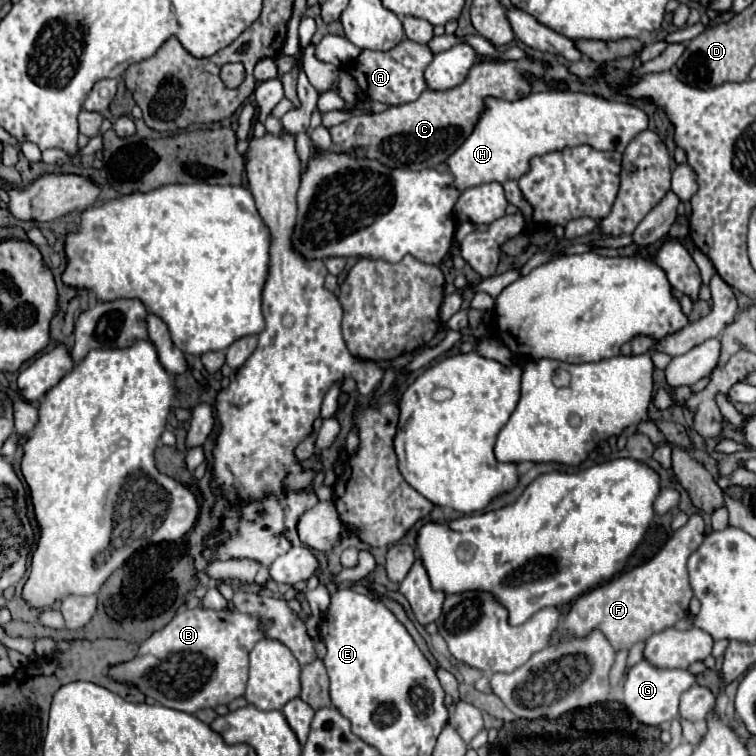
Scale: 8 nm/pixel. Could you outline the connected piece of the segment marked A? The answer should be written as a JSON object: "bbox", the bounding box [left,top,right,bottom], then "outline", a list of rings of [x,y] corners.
{"bbox":[352,39,432,105],"outline":[[[404,39],[390,51],[362,51],[356,61],[352,61],[352,75],[358,81],[360,89],[374,101],[388,105],[404,105],[416,101],[426,89],[424,69],[432,61],[432,53],[428,45],[420,45],[416,41]]]}

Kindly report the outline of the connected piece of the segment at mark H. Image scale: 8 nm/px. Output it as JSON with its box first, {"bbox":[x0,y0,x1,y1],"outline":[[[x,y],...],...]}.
{"bbox":[448,91,648,189],"outline":[[[548,91],[548,93],[530,93],[518,101],[502,101],[502,99],[486,99],[486,111],[482,113],[478,125],[472,135],[456,149],[456,153],[448,159],[450,173],[454,175],[456,189],[468,189],[490,181],[510,181],[520,179],[528,171],[528,163],[536,155],[546,155],[550,151],[560,151],[564,147],[574,145],[590,145],[598,151],[624,151],[626,145],[642,131],[648,129],[646,111],[638,109],[630,103],[608,101],[588,93],[570,93],[570,91]]]}

